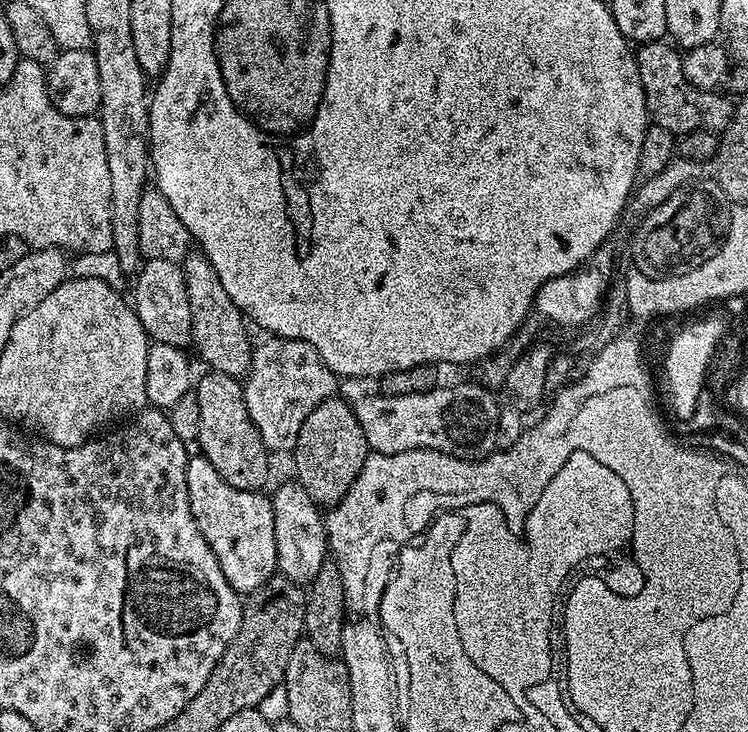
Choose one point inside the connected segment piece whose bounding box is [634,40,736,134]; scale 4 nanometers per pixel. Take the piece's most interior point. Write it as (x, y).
(673, 102)

